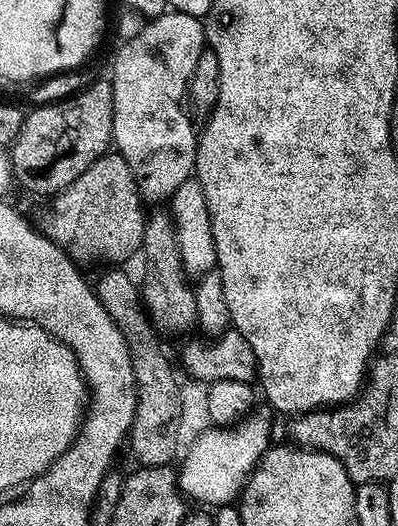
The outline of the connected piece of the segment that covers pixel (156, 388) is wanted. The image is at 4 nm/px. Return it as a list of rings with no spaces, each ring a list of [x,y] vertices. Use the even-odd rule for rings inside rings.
[[[107,267],[100,275],[99,282],[94,282],[93,288],[99,296],[100,303],[109,311],[122,331],[133,359],[133,373],[139,395],[135,419],[129,434],[129,449],[131,445],[131,453],[139,460],[140,466],[171,465],[175,452],[179,449],[179,420],[183,417],[183,393],[179,390],[175,369],[171,366],[158,335],[155,334],[156,326],[143,303],[140,286],[123,269],[126,268]]]

